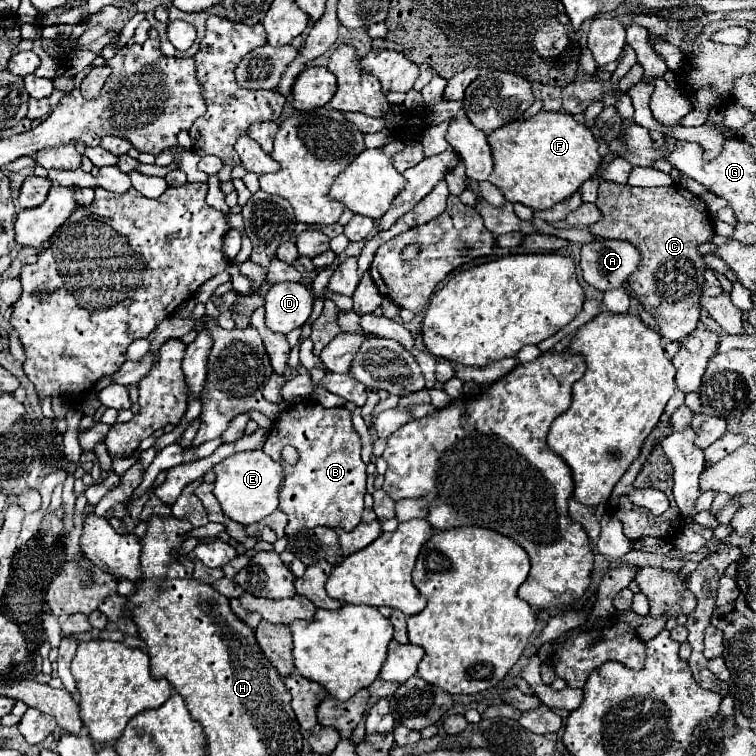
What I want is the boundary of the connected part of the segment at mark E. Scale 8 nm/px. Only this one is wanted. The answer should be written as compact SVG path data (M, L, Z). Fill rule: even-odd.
M245 451L245 453L233 453L231 457L223 459L213 467L215 483L213 483L213 495L221 503L223 513L241 523L251 525L267 515L271 515L279 507L279 489L283 485L283 467L273 461L263 451Z

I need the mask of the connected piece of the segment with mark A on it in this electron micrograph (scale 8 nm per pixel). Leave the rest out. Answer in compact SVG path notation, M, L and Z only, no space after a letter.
M597 239L581 249L583 279L599 291L623 287L627 277L639 267L639 251L629 241Z

